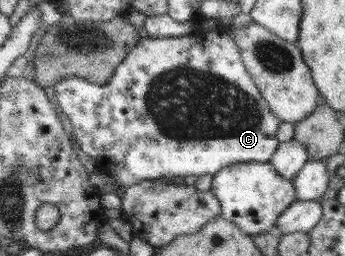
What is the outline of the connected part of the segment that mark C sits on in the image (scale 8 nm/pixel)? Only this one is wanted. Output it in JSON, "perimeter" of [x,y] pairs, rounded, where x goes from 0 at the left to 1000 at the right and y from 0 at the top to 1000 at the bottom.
{"perimeter":[[[629,102],[623,117],[591,125],[574,141],[533,137],[525,145],[435,148],[406,152],[400,172],[371,203],[365,227],[348,242],[319,313],[290,332],[287,324],[255,320],[246,305],[186,301],[157,332],[154,375],[168,391],[174,430],[203,469],[214,496],[214,535],[243,602],[278,629],[278,648],[296,676],[307,676],[336,699],[336,727],[345,742],[391,723],[412,703],[478,703],[496,711],[499,691],[545,691],[562,684],[626,684],[655,648],[687,637],[777,633],[794,605],[812,555],[803,547],[814,465],[788,441],[777,406],[765,395],[742,324],[730,313],[725,285],[707,258],[696,223],[696,184],[672,152],[664,109]]]}

